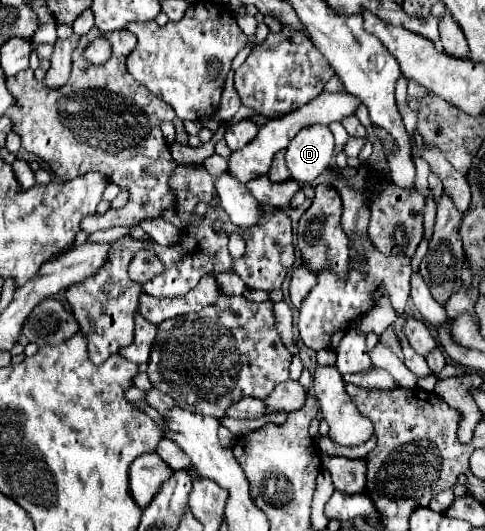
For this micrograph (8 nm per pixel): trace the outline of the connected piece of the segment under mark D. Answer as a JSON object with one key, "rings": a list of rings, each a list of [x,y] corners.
{"rings":[[[307,127],[299,131],[285,149],[285,163],[291,179],[301,183],[315,181],[333,159],[333,135],[329,127]]]}

